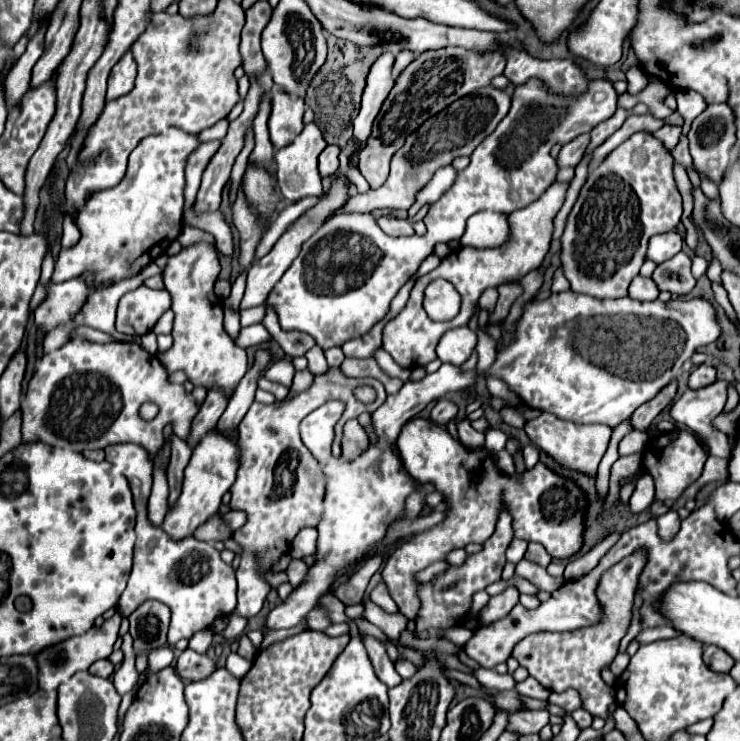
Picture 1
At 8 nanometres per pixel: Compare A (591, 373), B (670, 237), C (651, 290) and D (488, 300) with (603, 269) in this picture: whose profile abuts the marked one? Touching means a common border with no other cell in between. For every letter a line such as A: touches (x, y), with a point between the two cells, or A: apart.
A: touches (597, 298)
B: touches (652, 237)
C: touches (630, 283)
D: apart

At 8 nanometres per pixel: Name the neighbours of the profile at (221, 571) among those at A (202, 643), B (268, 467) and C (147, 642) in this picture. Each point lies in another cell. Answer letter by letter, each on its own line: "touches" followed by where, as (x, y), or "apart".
A: touches (198, 630)
B: touches (235, 595)
C: touches (160, 602)

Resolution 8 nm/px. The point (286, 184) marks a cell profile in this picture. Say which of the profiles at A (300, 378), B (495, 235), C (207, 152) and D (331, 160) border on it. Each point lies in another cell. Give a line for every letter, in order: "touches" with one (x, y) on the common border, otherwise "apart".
A: apart
B: apart
C: apart
D: touches (317, 161)

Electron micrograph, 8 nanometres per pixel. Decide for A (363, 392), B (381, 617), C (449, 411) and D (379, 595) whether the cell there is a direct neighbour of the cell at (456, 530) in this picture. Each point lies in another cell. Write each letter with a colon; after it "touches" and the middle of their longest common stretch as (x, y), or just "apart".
A: apart
B: touches (404, 614)
C: touches (436, 423)
D: touches (391, 596)

